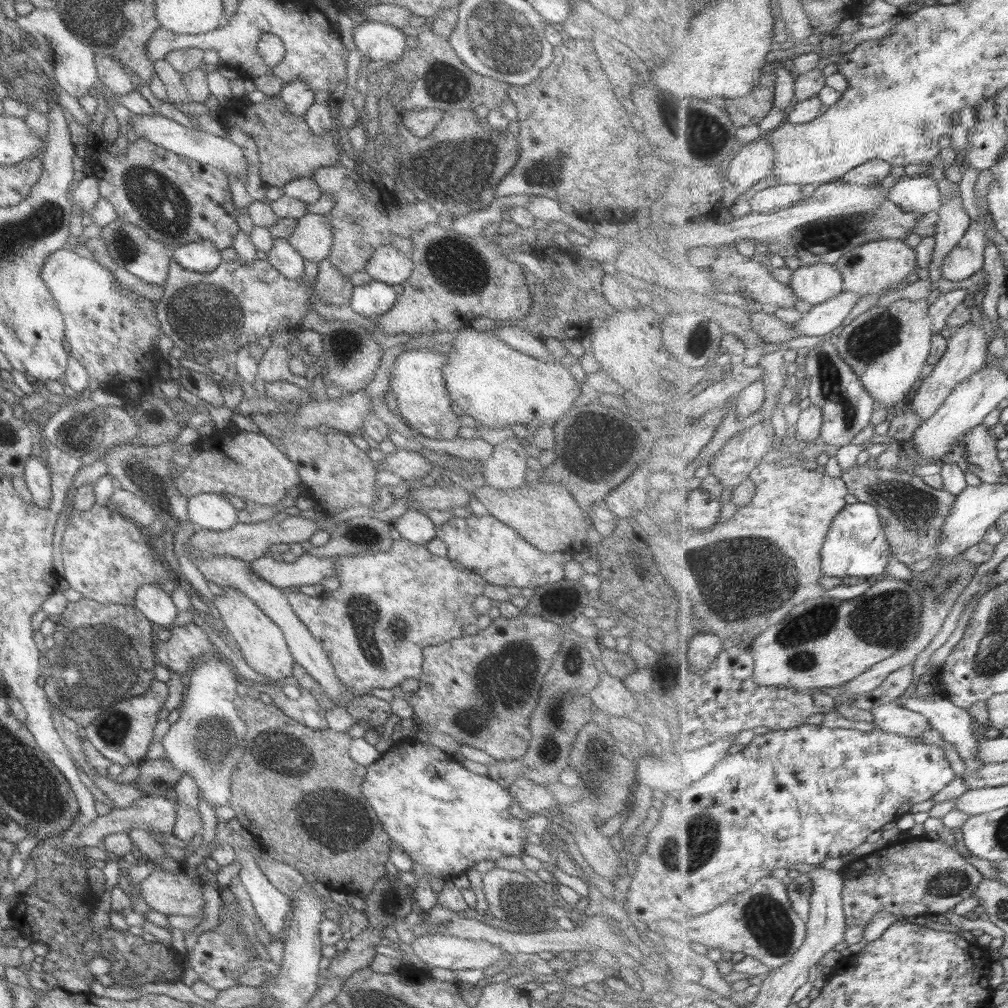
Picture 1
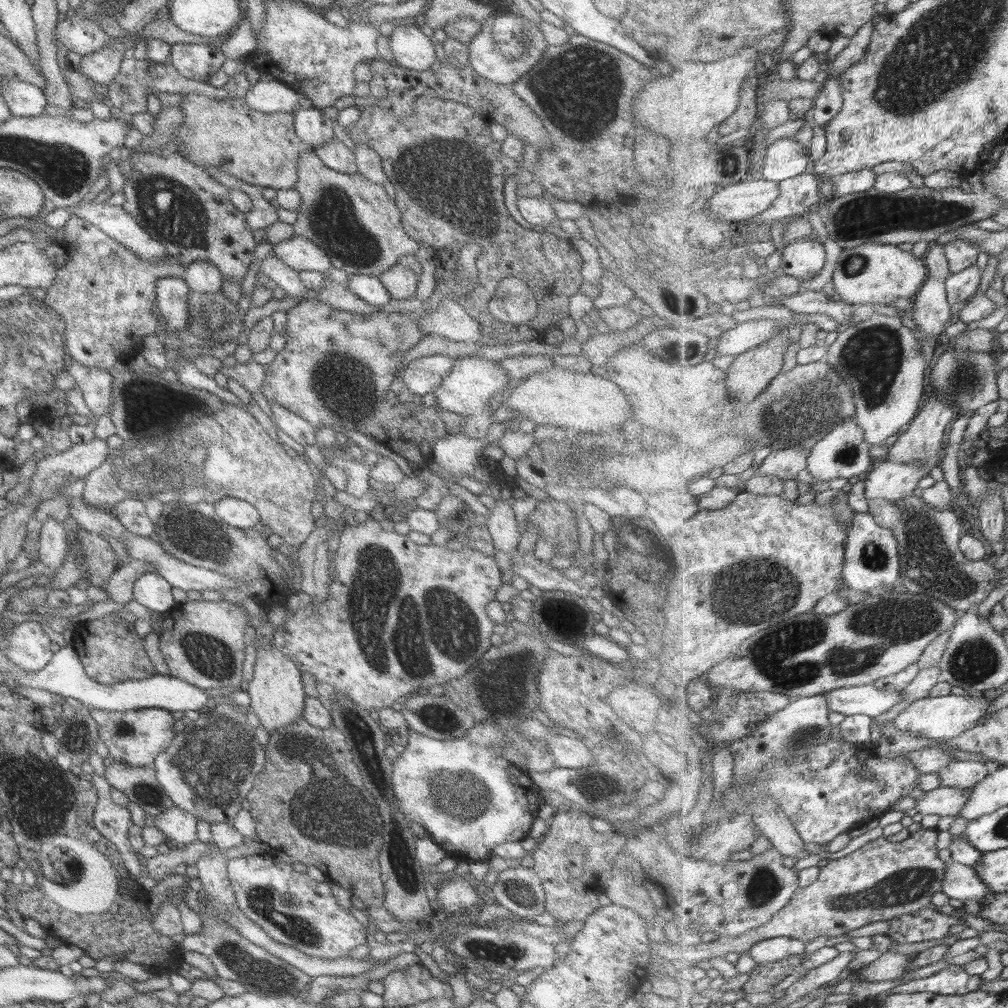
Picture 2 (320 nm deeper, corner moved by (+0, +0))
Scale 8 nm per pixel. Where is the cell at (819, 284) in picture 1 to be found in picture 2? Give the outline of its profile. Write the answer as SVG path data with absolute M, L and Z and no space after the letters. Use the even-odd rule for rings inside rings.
M807 235L790 241L784 247L783 253L781 271L796 277L800 282L811 279L813 274L821 272L827 262L825 246Z

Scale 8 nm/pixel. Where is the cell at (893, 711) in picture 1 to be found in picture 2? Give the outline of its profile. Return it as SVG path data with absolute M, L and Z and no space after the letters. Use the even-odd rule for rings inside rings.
M945 695L937 697L927 697L917 702L914 702L907 710L904 710L897 718L894 720L894 724L899 730L907 730L918 734L920 737L929 738L929 739L941 739L949 740L951 738L957 738L960 734L966 733L971 728L981 724L981 721L984 720L989 714L989 706L991 706L991 701L989 698L976 696L959 696L959 695Z

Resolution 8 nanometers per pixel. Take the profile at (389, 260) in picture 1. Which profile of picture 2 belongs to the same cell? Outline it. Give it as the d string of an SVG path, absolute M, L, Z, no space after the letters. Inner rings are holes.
M399 264L384 270L377 278L393 300L407 300L415 292L417 275Z

